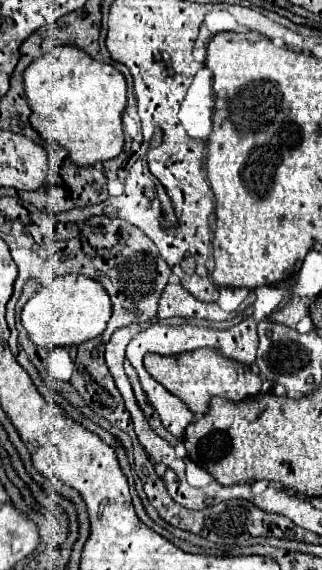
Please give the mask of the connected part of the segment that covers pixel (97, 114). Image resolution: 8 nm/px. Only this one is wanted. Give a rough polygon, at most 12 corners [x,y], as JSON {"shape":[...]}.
{"shape":[[69,44],[23,72],[33,130],[75,166],[123,152],[127,84]]}

